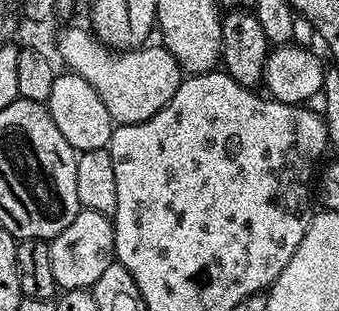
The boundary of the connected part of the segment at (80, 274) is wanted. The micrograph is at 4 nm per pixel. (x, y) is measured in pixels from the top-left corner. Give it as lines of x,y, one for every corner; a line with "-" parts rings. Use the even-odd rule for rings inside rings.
80,208
77,216
58,236
50,239
49,261
53,263
53,280
60,291
90,290
97,284
97,280
109,268
109,264
117,261
115,257
115,223
108,215

